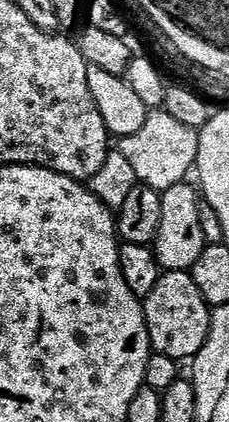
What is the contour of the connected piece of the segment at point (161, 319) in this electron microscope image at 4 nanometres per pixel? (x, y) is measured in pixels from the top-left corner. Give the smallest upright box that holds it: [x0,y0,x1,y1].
[142,271,212,361]

